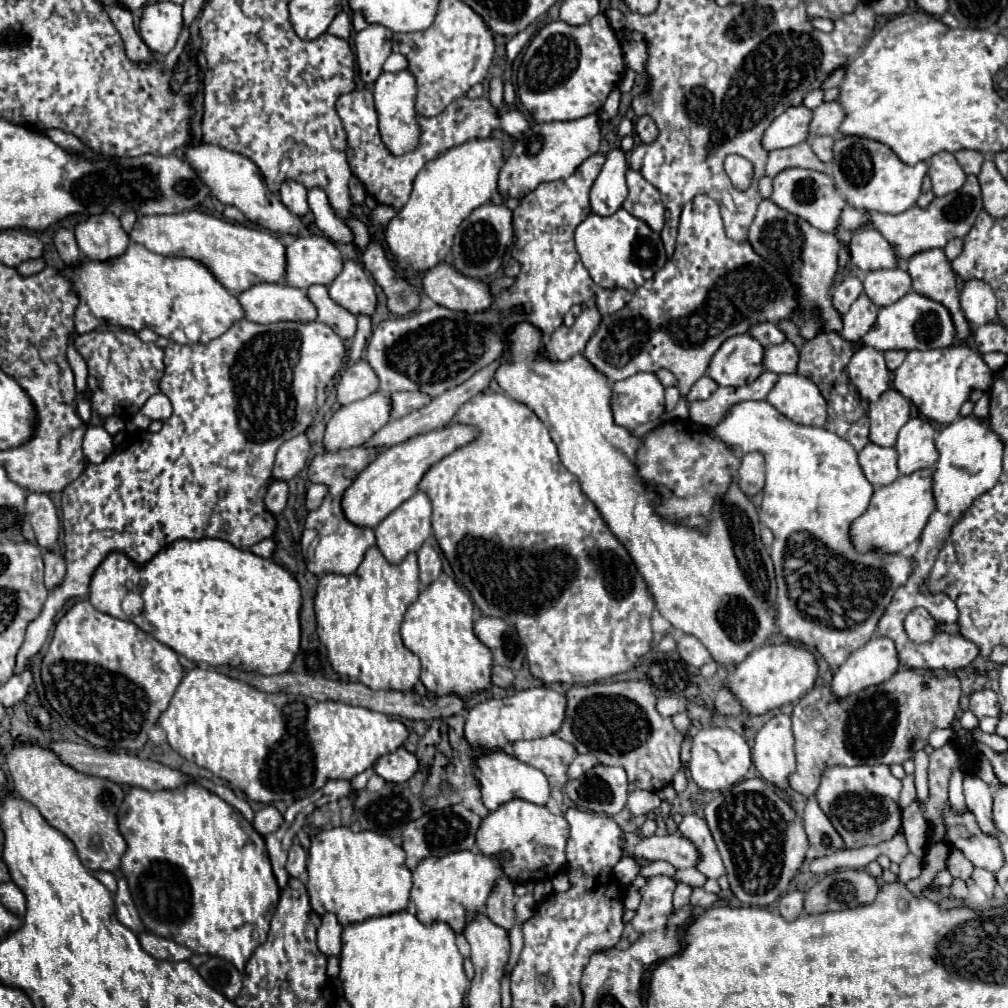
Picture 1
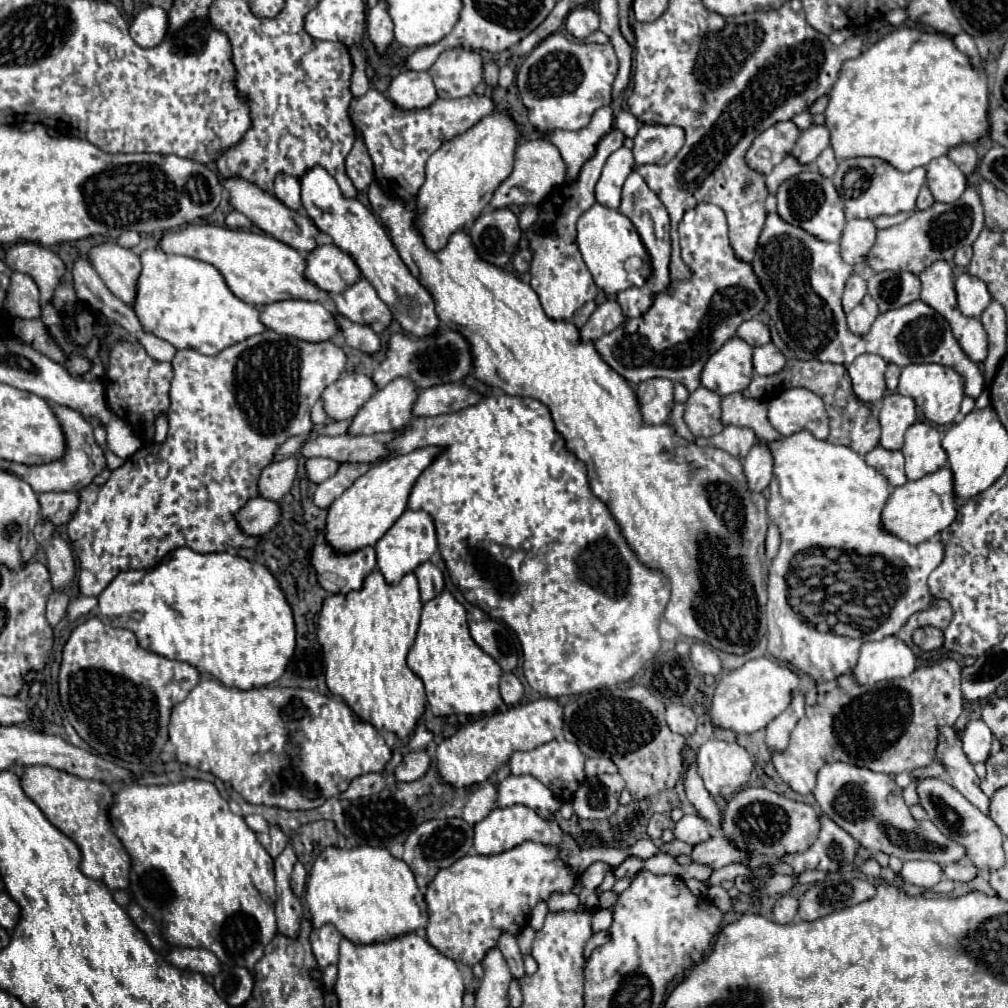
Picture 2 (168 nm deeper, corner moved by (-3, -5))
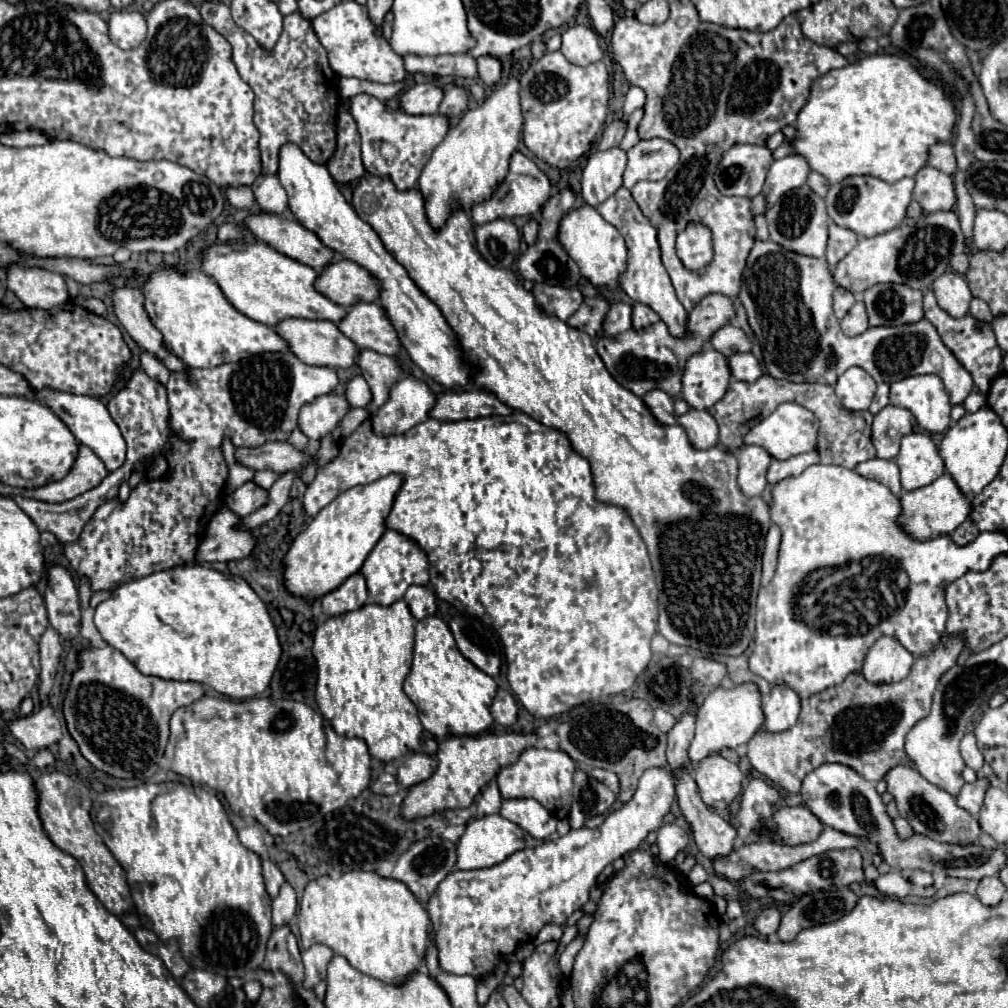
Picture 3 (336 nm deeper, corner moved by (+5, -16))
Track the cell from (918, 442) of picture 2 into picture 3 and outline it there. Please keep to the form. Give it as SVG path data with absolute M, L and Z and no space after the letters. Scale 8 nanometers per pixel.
M912 432L902 438L896 456L902 488L906 492L932 484L944 474L944 460L928 434Z

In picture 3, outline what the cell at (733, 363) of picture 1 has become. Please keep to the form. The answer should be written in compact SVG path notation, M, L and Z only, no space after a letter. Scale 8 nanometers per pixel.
M712 348L698 352L684 366L682 398L696 410L708 410L724 396L728 382L730 370L726 356Z

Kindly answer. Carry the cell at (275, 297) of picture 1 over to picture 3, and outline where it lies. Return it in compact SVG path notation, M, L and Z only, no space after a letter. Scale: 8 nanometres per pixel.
M290 318L276 326L278 334L290 344L290 350L304 362L312 366L328 366L328 368L350 368L358 358L358 346L346 338L338 326L330 320L302 320Z

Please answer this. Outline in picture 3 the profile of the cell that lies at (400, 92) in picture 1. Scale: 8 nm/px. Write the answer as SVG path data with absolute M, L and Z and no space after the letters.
M426 82L408 88L400 96L402 110L408 114L438 114L438 106L442 102L444 90L438 84Z

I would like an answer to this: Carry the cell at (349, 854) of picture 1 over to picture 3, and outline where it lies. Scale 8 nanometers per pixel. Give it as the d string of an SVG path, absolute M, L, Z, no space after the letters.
M352 870L338 880L322 876L306 886L298 908L298 926L300 944L304 950L312 944L326 944L336 956L344 956L356 970L398 986L420 968L420 962L426 956L430 918L406 884L394 878L380 878L376 872Z

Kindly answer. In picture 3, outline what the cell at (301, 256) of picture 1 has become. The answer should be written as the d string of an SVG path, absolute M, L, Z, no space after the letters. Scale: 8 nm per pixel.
M346 258L328 264L318 276L316 288L344 308L358 302L376 302L382 290L380 282L366 268Z

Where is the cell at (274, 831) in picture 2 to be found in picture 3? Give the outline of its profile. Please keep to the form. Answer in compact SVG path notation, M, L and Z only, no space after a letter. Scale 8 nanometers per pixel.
M262 860L262 872L264 872L264 882L266 882L266 892L270 894L270 898L278 896L278 890L284 884L282 872L270 860Z

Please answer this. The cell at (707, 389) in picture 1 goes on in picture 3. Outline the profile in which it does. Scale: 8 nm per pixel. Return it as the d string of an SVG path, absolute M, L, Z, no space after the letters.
M690 408L686 414L678 416L678 424L688 432L694 448L712 448L718 444L718 424L706 410Z

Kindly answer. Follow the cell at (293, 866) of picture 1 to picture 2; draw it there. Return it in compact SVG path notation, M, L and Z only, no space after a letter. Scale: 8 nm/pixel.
M298 861L296 865L294 865L294 871L292 871L292 889L294 889L294 893L296 895L302 895L302 891L304 891L304 885L306 885L306 869L304 869L304 865Z

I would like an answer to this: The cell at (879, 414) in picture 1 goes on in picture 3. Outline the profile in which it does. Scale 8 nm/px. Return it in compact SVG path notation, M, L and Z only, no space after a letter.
M888 404L886 408L882 408L876 416L874 416L874 424L872 424L872 444L876 446L876 454L878 458L894 458L900 450L900 438L912 432L912 414L906 408L898 408Z

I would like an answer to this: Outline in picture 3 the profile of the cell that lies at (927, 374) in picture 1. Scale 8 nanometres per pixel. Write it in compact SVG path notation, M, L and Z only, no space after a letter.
M934 374L908 376L890 384L890 404L906 408L914 414L926 432L943 433L950 424L950 400L944 384Z

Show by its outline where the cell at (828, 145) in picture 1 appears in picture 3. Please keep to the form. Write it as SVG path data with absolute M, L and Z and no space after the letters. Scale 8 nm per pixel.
M810 172L810 176L808 176L808 186L818 194L818 196L826 196L826 192L828 192L828 188L830 188L830 184L828 184L828 180L824 178L824 176L820 176L820 174L816 174L816 172Z

